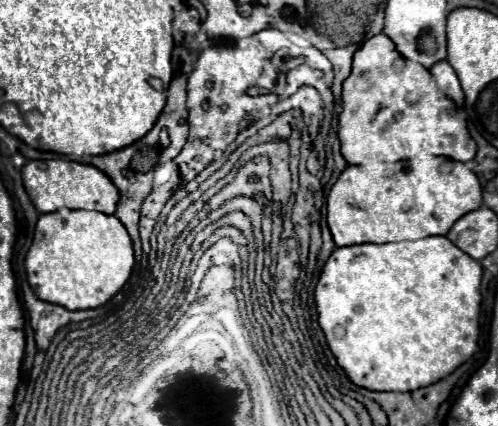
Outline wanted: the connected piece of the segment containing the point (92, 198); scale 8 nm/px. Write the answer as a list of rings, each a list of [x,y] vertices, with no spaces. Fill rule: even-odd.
[[[62,159],[28,161],[22,167],[22,179],[26,193],[30,195],[38,213],[52,213],[56,209],[68,207],[68,209],[90,209],[112,215],[120,199],[116,185],[100,169],[76,161],[62,161]]]

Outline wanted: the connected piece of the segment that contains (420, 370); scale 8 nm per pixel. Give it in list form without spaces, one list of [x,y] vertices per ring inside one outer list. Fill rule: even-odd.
[[[424,237],[418,241],[400,241],[400,243],[384,243],[384,245],[352,245],[352,247],[340,247],[334,249],[332,255],[328,257],[320,281],[314,291],[314,301],[316,301],[316,311],[318,311],[318,325],[324,331],[326,343],[336,357],[338,365],[346,371],[348,379],[364,389],[370,391],[398,391],[398,393],[408,393],[416,391],[420,387],[428,387],[438,383],[440,379],[448,377],[454,369],[458,369],[464,361],[468,361],[478,345],[478,313],[480,313],[480,279],[482,279],[482,267],[478,261],[474,261],[470,255],[466,255],[462,249],[458,249],[448,237]]]

